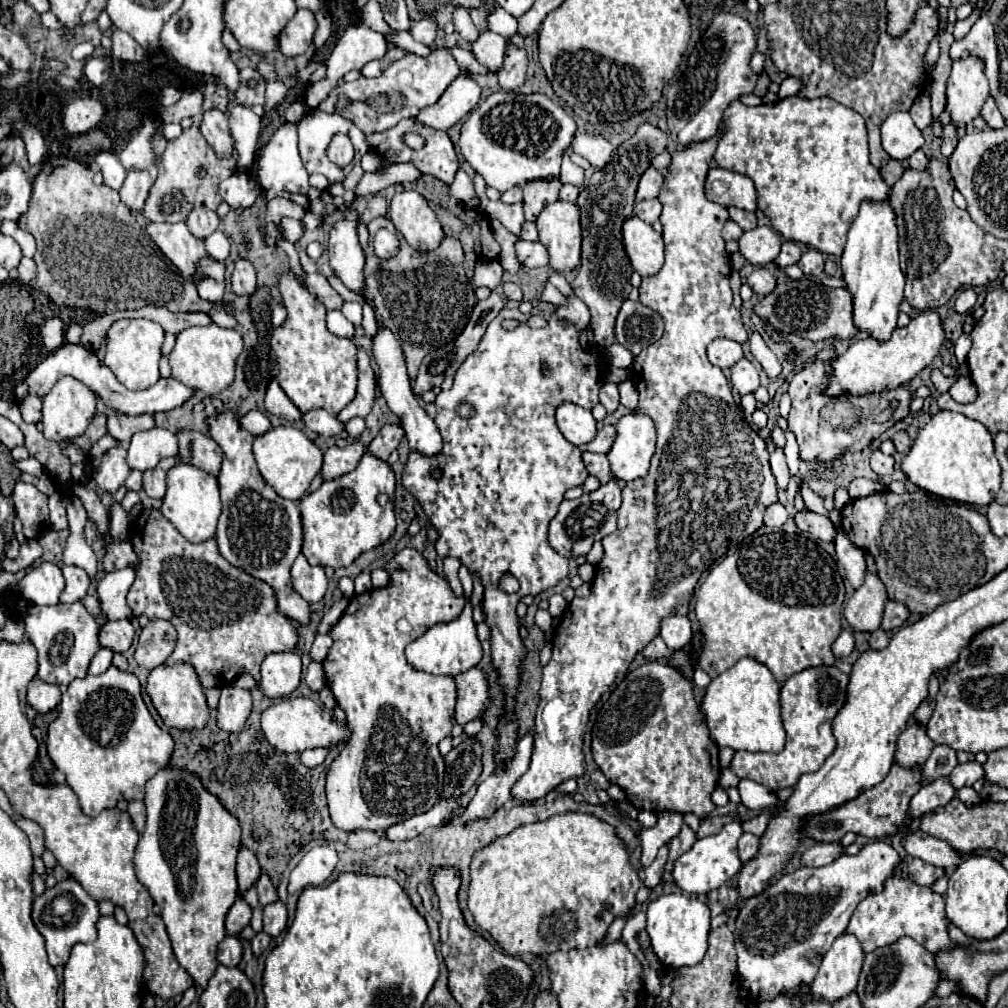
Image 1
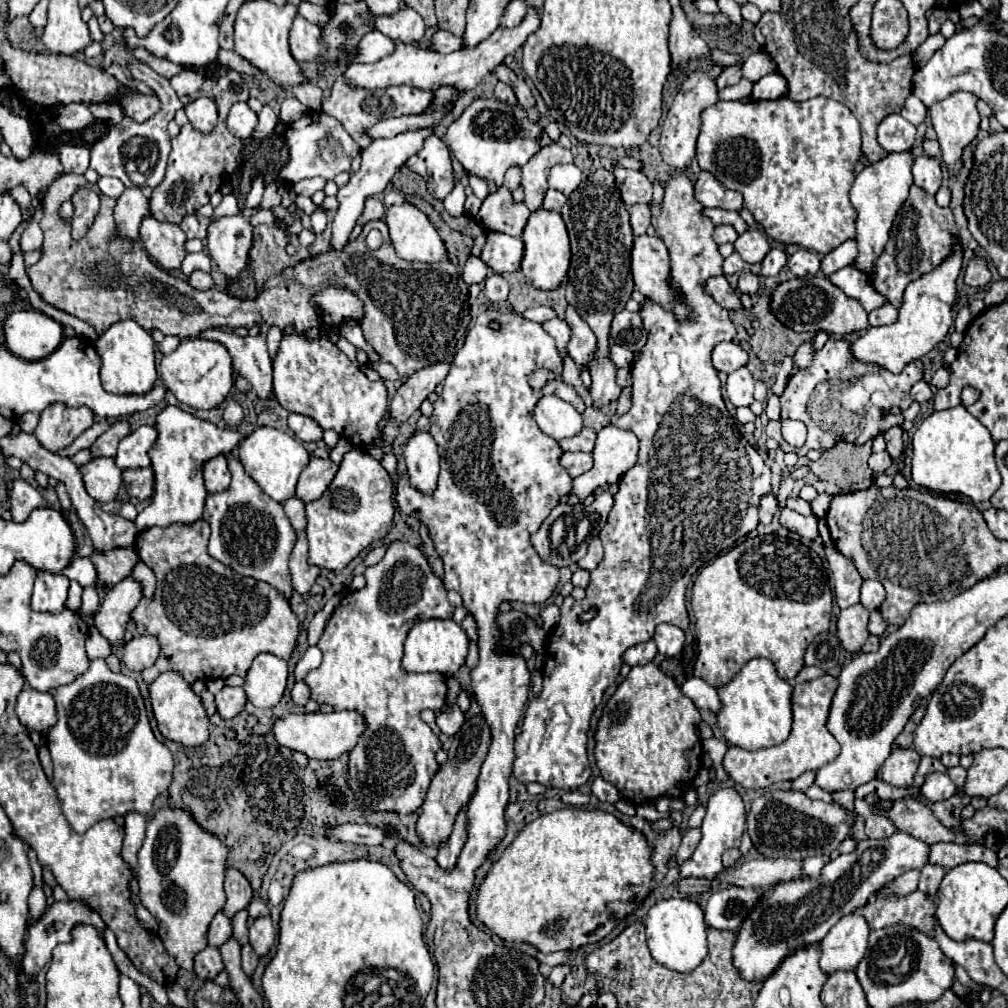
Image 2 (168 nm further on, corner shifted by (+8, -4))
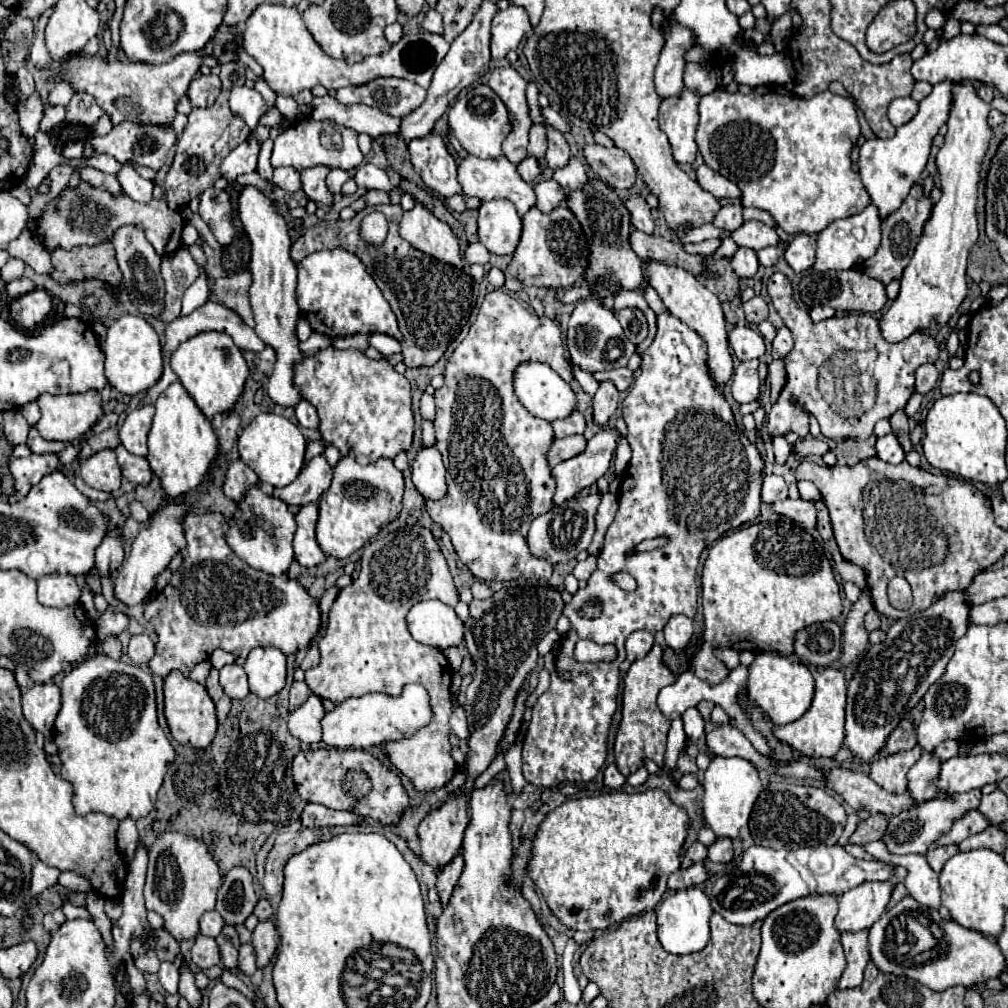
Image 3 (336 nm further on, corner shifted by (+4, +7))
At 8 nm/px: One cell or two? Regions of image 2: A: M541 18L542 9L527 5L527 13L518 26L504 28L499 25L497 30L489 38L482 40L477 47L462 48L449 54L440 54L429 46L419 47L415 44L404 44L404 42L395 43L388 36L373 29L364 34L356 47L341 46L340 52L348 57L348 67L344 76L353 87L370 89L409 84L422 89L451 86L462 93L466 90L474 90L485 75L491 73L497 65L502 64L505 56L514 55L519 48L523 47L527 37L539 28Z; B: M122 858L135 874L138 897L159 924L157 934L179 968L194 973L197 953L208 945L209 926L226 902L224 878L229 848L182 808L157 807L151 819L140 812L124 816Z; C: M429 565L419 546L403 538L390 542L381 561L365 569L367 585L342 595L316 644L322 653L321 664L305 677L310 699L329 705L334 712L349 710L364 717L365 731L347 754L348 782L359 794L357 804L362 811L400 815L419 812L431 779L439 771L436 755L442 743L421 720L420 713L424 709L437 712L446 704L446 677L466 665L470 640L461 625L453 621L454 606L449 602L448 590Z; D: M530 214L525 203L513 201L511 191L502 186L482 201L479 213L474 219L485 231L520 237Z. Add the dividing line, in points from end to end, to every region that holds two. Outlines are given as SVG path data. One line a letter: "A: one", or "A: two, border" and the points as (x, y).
A: two, border (396, 43), (392, 51), (381, 59), (371, 63), (350, 63), (348, 65)
B: two, border (148, 819), (145, 825), (145, 834), (136, 856), (135, 873)
C: two, border (451, 618), (419, 619), (406, 634), (400, 660), (404, 672), (438, 672), (446, 676)
D: one

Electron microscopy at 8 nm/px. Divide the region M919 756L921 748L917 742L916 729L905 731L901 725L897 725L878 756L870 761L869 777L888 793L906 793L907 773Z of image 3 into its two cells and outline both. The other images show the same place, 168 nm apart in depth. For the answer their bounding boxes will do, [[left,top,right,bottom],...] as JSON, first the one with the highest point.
[[878,725,918,756],[869,744,921,795]]

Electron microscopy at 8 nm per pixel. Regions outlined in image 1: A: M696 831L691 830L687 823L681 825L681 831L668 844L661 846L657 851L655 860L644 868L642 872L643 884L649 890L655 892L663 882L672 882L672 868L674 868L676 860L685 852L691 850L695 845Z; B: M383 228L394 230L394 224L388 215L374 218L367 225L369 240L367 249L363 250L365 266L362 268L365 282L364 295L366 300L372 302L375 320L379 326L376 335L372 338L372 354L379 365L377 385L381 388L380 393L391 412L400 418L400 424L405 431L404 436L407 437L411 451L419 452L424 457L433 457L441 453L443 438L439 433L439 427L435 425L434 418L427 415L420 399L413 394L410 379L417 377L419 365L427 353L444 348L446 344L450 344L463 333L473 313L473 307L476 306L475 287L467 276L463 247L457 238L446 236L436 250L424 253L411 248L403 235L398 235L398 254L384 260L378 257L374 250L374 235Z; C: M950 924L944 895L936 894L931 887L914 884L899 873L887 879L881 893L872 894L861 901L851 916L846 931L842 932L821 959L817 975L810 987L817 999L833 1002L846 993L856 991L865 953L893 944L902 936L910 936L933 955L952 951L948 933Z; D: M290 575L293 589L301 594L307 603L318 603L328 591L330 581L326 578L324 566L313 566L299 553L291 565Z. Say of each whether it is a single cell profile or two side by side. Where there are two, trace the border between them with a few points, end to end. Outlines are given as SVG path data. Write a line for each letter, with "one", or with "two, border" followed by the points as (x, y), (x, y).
A: two, border (668, 844), (668, 855), (661, 876), (663, 879)
B: two, border (379, 326), (386, 327), (397, 340), (409, 379)
C: two, border (845, 931), (851, 932), (858, 939), (864, 953)
D: one

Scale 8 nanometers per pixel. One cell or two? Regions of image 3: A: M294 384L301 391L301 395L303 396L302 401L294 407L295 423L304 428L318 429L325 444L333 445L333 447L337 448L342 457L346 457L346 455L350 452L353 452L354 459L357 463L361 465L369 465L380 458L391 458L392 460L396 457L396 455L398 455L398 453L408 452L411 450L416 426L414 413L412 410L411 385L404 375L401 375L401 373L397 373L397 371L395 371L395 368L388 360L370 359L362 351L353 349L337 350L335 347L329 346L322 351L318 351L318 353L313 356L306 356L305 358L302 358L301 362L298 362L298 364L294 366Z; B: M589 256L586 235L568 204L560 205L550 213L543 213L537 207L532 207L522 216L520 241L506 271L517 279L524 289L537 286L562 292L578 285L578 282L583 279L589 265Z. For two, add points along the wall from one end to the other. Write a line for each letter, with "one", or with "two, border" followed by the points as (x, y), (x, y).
A: two, border (303, 399), (306, 399), (315, 408), (318, 416), (318, 428)
B: one

